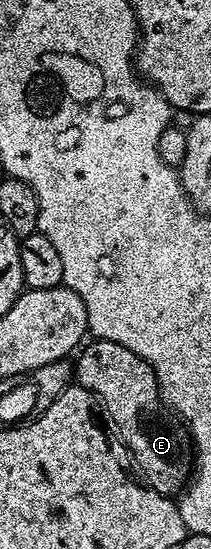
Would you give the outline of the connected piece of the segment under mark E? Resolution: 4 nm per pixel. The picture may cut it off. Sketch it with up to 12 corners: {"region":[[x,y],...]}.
{"region":[[98,338],[73,364],[142,479],[178,497],[193,441],[154,370]]}

